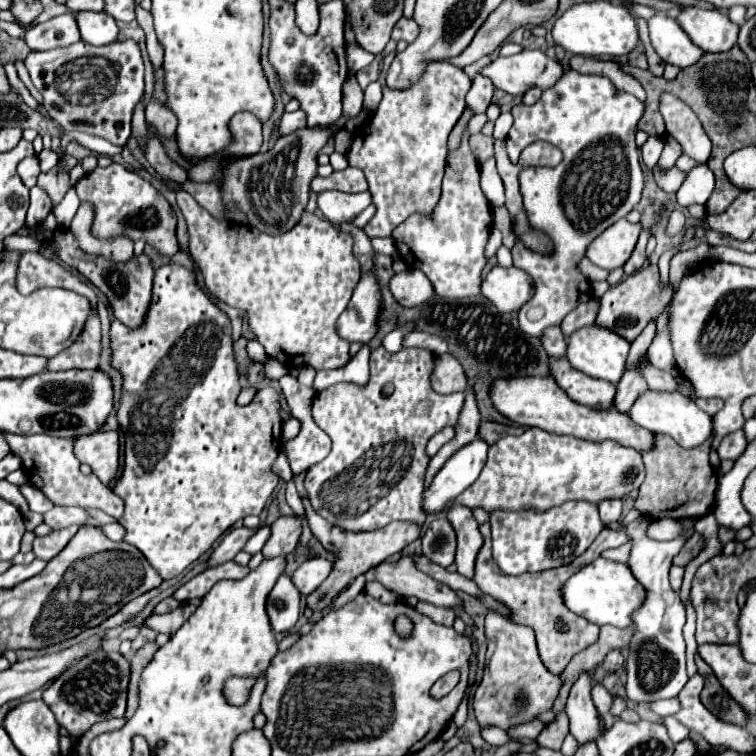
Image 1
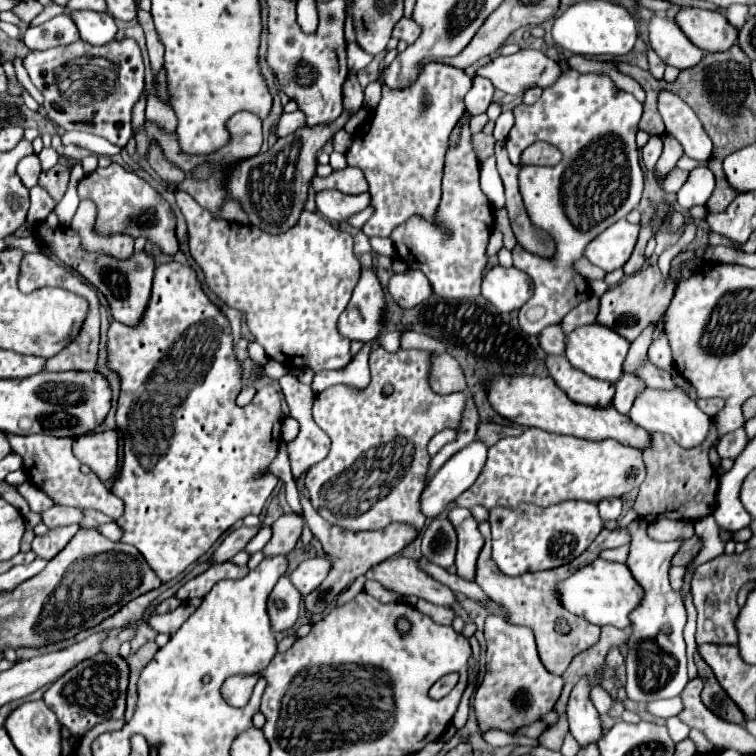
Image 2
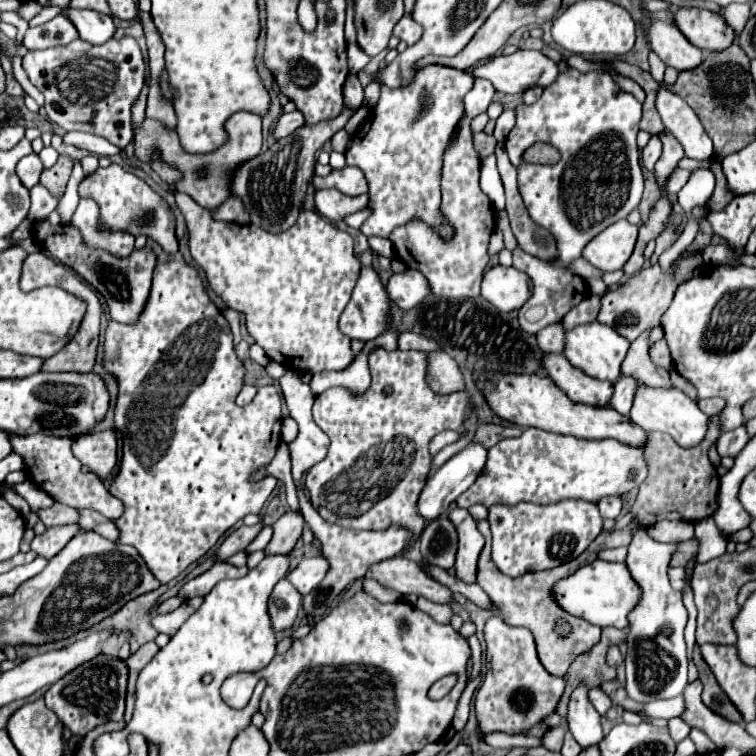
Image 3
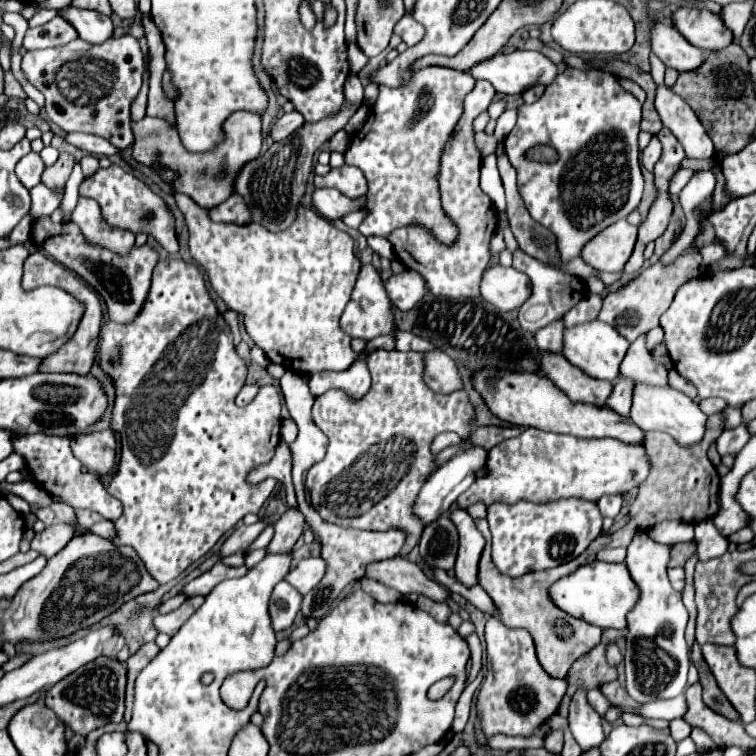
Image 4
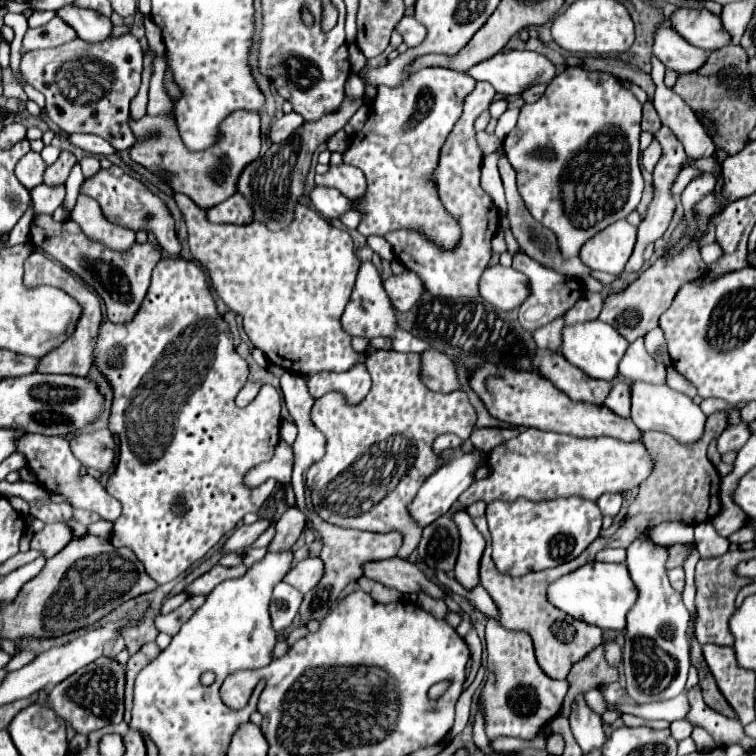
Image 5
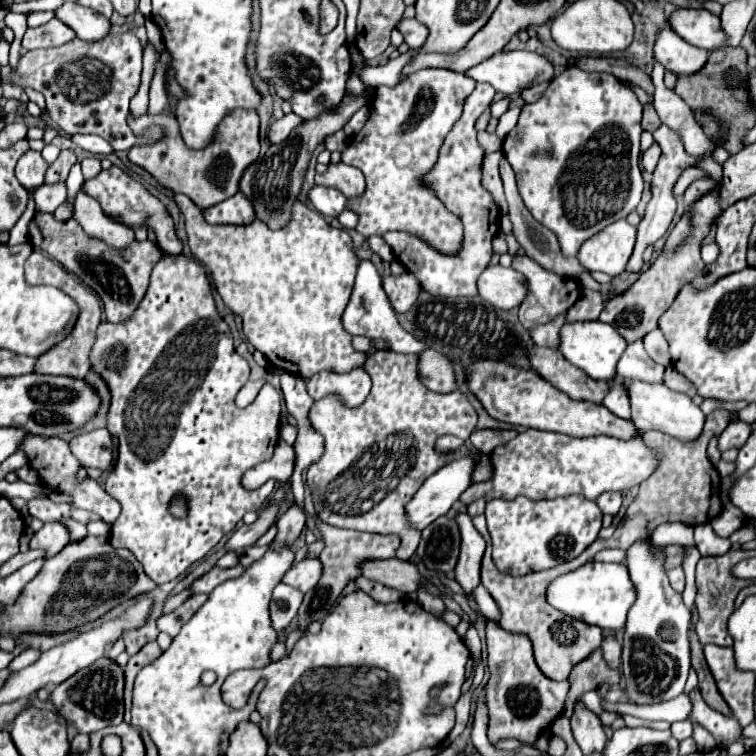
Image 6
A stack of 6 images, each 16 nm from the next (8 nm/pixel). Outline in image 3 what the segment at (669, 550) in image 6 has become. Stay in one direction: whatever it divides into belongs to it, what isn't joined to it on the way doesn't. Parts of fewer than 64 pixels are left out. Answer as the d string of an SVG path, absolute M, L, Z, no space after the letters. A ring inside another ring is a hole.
M696 538L694 540L688 540L688 542L682 542L674 552L672 552L672 560L670 560L670 566L686 566L686 562L696 556L698 552L698 542Z

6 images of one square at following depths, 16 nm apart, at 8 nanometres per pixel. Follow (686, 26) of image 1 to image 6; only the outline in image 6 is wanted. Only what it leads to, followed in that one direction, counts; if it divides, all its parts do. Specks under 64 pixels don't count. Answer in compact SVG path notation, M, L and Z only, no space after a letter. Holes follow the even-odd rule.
M676 8L668 16L668 24L682 40L704 50L716 50L726 42L726 34L720 28L720 18L708 10Z

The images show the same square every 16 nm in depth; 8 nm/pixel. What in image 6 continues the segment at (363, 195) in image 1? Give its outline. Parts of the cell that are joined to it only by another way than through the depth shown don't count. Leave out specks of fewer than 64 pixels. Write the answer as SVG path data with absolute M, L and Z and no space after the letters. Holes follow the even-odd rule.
M312 186L308 192L308 198L312 206L322 214L322 216L332 216L336 218L342 210L346 210L346 196L336 190L336 188L326 188L326 186Z

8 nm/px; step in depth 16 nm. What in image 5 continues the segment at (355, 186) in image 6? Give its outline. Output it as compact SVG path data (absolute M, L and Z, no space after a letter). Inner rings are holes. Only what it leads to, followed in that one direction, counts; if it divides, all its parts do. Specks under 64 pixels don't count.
M340 164L340 166L330 166L326 174L316 174L316 186L330 186L340 190L348 198L358 198L364 194L366 180L358 168Z

